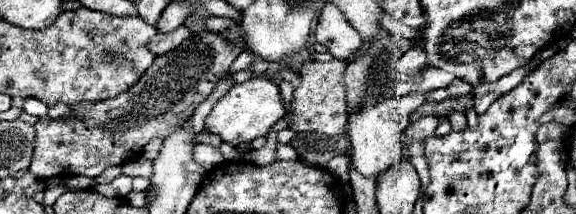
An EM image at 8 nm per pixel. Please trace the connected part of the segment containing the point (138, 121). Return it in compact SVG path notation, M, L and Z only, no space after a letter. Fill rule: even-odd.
M202 31L188 37L174 51L156 57L126 93L98 103L74 103L70 117L40 119L34 125L34 157L28 171L42 181L62 175L86 175L94 179L108 167L138 159L150 139L164 139L168 127L184 111L194 111L210 95L214 83L228 73L240 53L242 45L238 41L228 41L222 33Z

